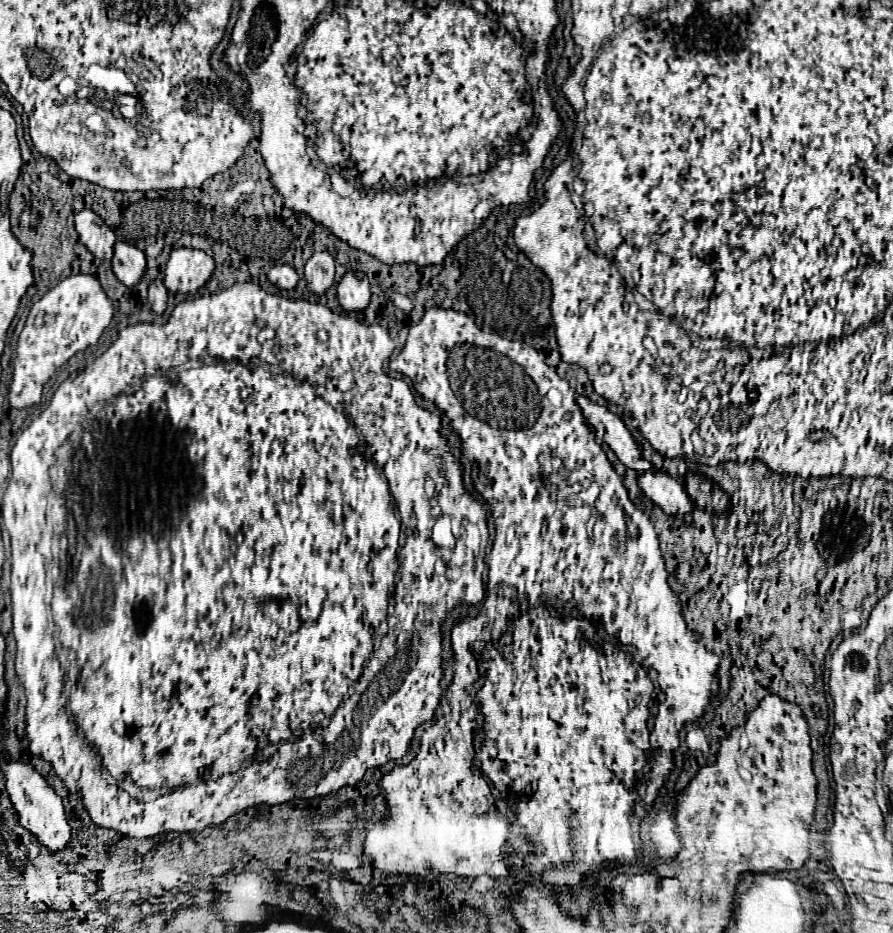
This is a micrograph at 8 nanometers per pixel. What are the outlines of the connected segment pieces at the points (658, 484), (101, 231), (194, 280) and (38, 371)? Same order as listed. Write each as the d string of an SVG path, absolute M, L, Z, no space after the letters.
M649 469L639 473L637 477L641 491L655 503L659 505L667 515L681 517L685 521L691 521L689 511L691 511L691 501L685 493L685 487L673 479L669 473L661 469Z
M83 209L75 213L75 229L79 233L79 241L99 259L113 257L115 233L103 223L103 219L91 209Z
M173 249L165 267L165 287L173 293L195 293L213 273L213 257L199 249Z
M71 275L49 289L29 311L25 327L17 341L17 357L13 365L13 381L9 385L11 407L25 409L41 399L43 385L49 377L69 361L77 351L95 345L113 315L111 301L93 275Z

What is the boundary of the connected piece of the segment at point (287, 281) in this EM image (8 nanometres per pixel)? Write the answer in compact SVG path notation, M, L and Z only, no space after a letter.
M275 265L267 273L267 279L279 289L293 289L297 285L297 281L299 281L299 275L293 269L293 265Z

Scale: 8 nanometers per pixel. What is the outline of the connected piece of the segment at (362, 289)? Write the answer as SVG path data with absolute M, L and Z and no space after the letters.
M347 271L337 285L337 299L345 311L361 311L369 305L369 281L367 277L357 277L353 271Z

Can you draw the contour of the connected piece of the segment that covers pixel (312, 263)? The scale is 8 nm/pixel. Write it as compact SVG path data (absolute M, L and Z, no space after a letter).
M329 251L313 253L313 257L305 263L307 287L315 295L325 293L333 285L333 277L335 277L335 259Z

